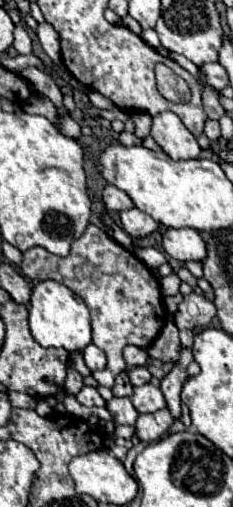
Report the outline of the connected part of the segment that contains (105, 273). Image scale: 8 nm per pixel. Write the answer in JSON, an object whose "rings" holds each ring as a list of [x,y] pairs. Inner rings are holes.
{"rings":[[[88,224],[86,232],[74,240],[68,256],[56,256],[44,248],[30,248],[22,254],[22,272],[30,280],[56,280],[80,296],[92,316],[92,342],[104,350],[108,364],[104,370],[92,372],[100,386],[112,388],[115,378],[126,370],[122,348],[134,344],[148,348],[164,326],[162,290],[156,276],[132,252],[122,248],[100,226]]]}

